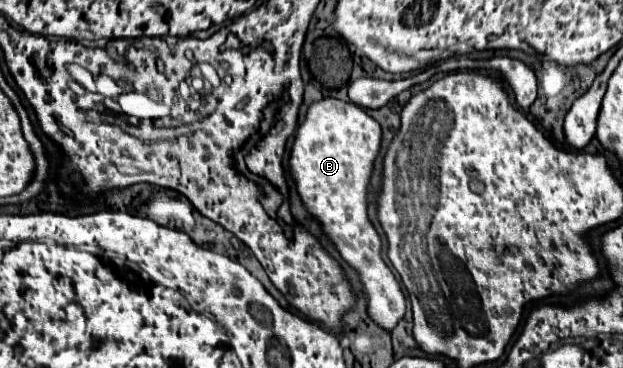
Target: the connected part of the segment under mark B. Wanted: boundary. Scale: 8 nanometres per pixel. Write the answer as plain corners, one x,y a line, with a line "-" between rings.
324,98
308,108
306,120
298,126
290,170
308,212
322,222
342,258
360,272
368,296
368,314
376,324
392,330
406,312
406,296
382,260
382,238
368,218
368,186
380,146
382,128
372,116
352,102

